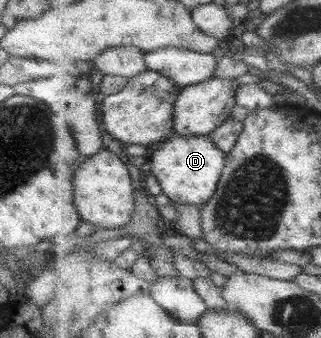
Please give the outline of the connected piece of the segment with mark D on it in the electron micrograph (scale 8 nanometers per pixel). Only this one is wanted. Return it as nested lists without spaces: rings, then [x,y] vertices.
[[[176,135],[165,140],[152,153],[152,169],[160,182],[162,194],[166,195],[172,204],[204,205],[217,190],[219,180],[226,167],[227,154],[210,139],[209,135]]]

